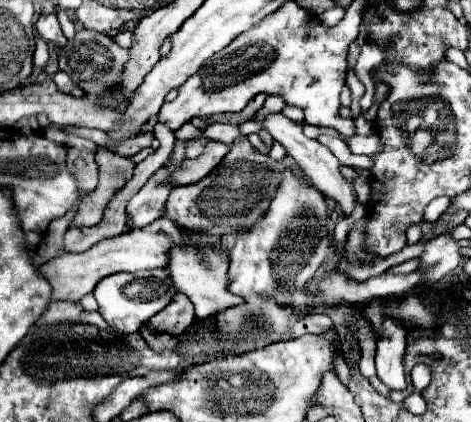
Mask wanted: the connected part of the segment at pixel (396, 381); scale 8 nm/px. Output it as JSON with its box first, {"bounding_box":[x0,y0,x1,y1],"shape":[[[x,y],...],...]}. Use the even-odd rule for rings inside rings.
{"bounding_box":[376,320,406,390],"shape":[[[396,320],[384,322],[384,334],[376,348],[376,376],[390,390],[406,390],[404,378],[404,350],[406,350],[406,328]]]}

